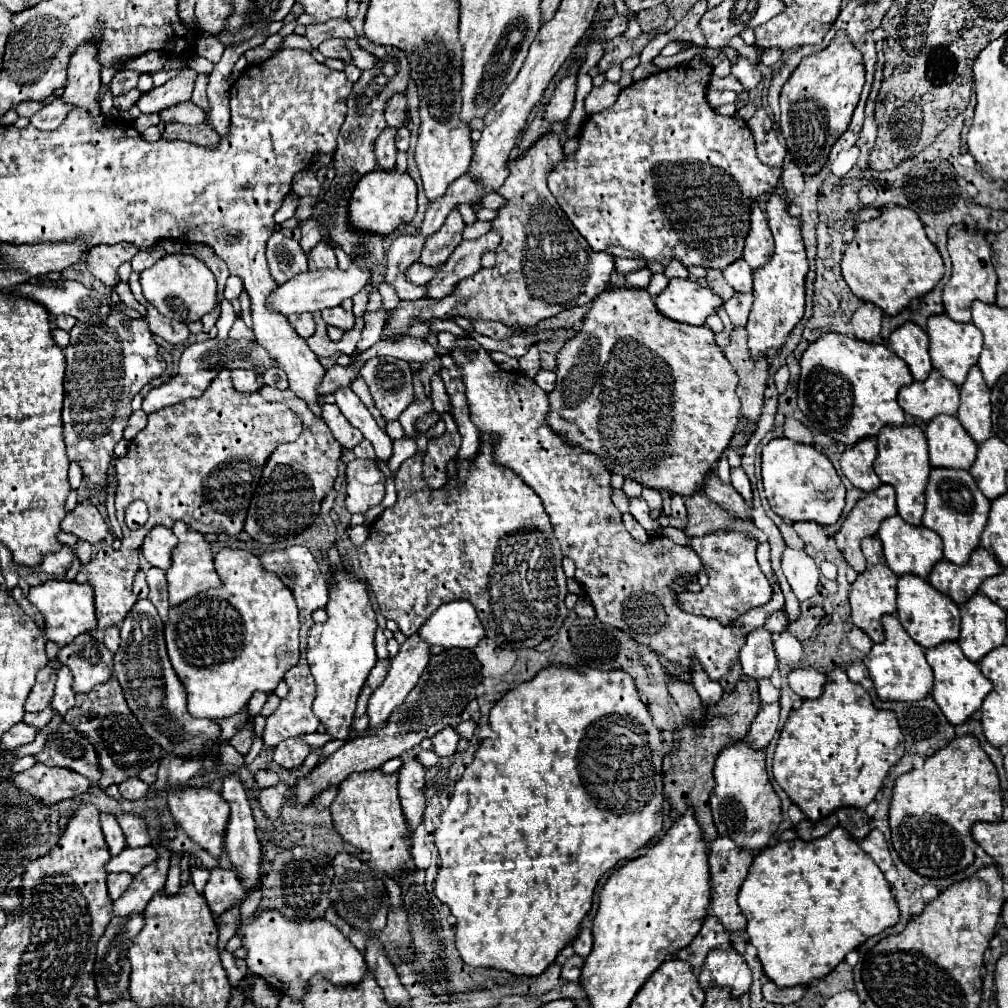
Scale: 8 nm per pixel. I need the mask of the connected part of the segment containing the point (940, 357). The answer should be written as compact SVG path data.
M941 314L941 316L931 316L927 324L927 334L929 334L929 354L933 360L933 368L961 388L961 384L967 378L967 372L971 370L971 366L977 364L977 358L983 348L983 336L979 328L975 328L973 322L957 324L949 316Z

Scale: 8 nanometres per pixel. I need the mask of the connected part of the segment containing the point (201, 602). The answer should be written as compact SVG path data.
M223 548L221 552L217 552L217 574L223 582L223 588L209 590L205 594L195 596L193 600L185 600L179 606L171 606L169 618L165 622L165 642L169 660L187 690L189 714L195 718L213 720L241 712L241 708L245 708L245 704L257 690L273 692L283 680L285 672L299 664L301 654L295 598L277 576L263 570L257 556L247 550Z

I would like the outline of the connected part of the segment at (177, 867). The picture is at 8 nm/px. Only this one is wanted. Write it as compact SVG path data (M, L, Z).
M175 852L171 856L171 868L169 868L169 878L167 878L167 884L165 884L165 892L169 894L175 894L181 886L181 852Z

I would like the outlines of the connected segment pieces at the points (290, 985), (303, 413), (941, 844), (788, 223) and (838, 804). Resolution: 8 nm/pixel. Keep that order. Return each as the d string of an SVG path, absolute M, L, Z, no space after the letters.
M263 910L261 918L257 914L243 918L237 934L247 950L247 968L295 1000L303 998L305 986L315 974L323 974L335 986L355 986L367 972L363 954L325 918L301 922L287 920L275 910Z
M263 386L261 396L271 402L287 404L303 420L301 436L295 442L281 444L271 454L245 520L245 532L253 540L261 544L273 544L279 540L295 538L307 526L311 526L313 520L319 516L321 500L333 488L333 482L337 478L337 464L343 448L333 438L327 424L319 416L315 416L307 408L307 404L299 400L291 390L277 390L271 386Z
M967 734L927 758L923 770L911 770L895 780L889 806L891 842L911 870L939 880L973 864L977 844L971 838L971 826L975 822L999 822L1001 816L1003 800L997 770L981 750L979 740Z
M779 194L767 200L767 220L775 238L775 252L767 266L753 272L753 308L747 322L749 332L749 352L751 356L773 356L795 324L803 318L805 310L805 276L809 270L807 254L801 238L801 218L789 214L789 204Z
M835 668L827 674L821 698L803 700L801 708L793 710L787 718L773 756L773 776L801 812L809 820L817 822L843 806L865 808L879 792L889 768L895 766L903 754L903 734L895 714L891 710L877 710L867 690L861 684L851 682L845 670Z

